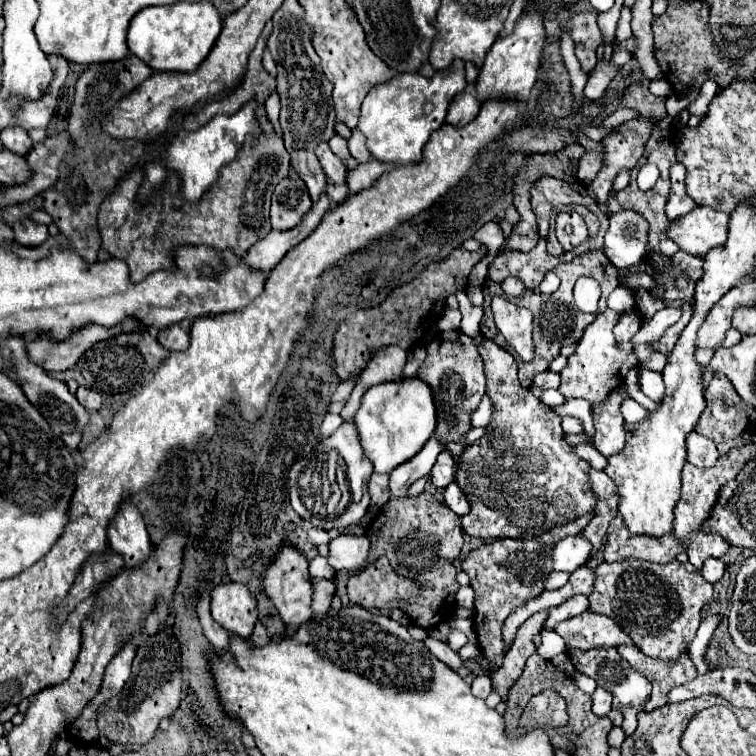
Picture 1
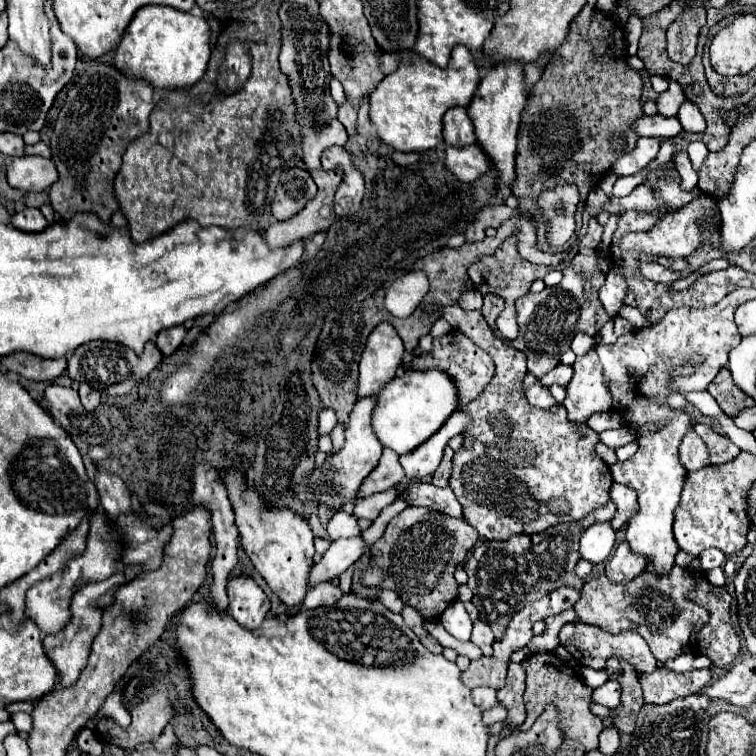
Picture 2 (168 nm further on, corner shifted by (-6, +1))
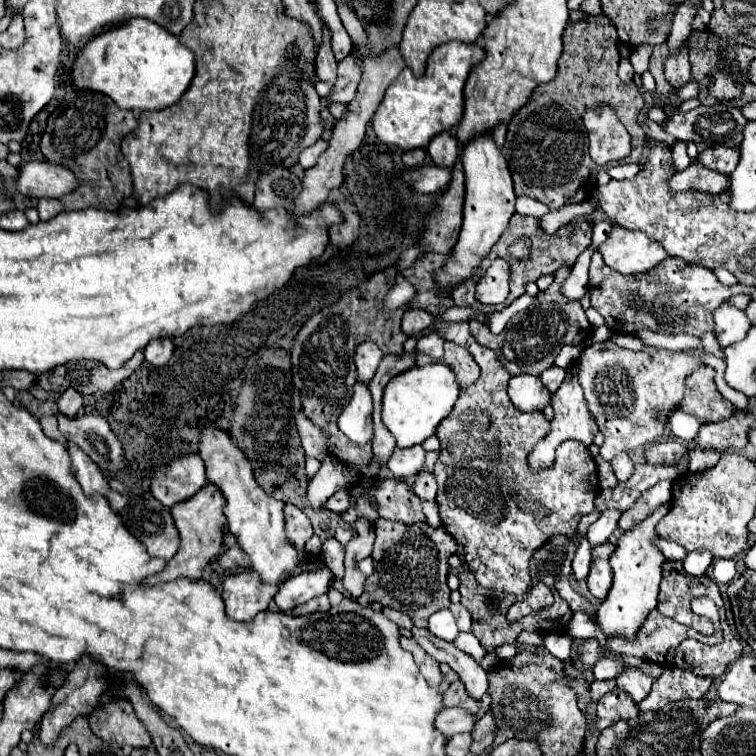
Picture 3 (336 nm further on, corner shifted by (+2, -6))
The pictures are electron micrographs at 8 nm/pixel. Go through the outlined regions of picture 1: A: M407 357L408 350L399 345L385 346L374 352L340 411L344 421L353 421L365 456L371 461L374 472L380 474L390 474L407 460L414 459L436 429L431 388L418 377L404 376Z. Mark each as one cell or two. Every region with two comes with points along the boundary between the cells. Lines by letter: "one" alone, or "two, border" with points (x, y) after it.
A: two, border (403, 375), (396, 380), (373, 384), (361, 396), (358, 409), (351, 419)

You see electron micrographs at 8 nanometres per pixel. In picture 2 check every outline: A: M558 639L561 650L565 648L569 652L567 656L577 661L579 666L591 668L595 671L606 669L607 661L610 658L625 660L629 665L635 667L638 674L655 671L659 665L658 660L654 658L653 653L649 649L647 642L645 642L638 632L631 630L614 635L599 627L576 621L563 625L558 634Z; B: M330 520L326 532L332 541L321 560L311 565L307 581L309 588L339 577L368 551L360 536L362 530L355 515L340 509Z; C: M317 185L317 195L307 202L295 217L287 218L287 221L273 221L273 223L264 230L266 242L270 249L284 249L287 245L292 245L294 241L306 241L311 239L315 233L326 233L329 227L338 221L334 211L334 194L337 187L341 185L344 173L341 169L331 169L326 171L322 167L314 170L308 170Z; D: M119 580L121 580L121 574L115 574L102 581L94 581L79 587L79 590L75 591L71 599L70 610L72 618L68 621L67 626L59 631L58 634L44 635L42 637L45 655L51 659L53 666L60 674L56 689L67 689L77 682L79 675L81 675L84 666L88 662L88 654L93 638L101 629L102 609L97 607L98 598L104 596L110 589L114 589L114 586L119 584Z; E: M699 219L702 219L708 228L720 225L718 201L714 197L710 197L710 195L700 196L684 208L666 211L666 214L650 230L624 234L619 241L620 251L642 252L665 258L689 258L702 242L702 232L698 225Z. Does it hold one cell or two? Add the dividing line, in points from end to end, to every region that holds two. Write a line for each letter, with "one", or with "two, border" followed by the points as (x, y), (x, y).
A: one
B: two, border (359, 535), (340, 537), (332, 541)
C: one
D: one
E: one

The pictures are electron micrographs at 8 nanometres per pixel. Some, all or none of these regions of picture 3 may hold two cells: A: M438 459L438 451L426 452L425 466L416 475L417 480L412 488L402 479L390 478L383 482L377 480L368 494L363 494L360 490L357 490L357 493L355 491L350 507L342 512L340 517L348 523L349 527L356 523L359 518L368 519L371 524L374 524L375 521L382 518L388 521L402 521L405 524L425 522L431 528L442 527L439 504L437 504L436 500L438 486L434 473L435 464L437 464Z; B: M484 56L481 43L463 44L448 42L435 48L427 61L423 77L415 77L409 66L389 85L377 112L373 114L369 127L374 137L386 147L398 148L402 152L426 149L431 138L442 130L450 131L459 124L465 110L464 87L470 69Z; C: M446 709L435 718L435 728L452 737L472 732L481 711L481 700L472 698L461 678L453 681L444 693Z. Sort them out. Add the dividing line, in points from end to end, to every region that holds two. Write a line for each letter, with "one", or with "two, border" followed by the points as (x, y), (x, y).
A: two, border (412, 487), (413, 491), (420, 498), (435, 500)
B: one
C: two, border (446, 708), (460, 705), (476, 715)

